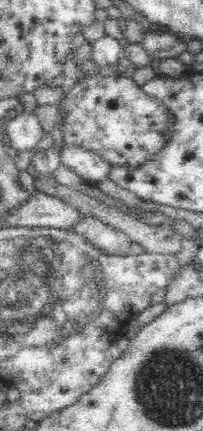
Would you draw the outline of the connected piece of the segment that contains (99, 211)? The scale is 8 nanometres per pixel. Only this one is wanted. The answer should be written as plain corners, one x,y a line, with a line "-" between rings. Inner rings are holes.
36,173
36,176
34,176
34,184
36,185
36,191
58,197
66,202
67,205
70,205
72,209
78,209
78,211
84,215
92,215
102,222
121,230
124,234
127,234
131,243
136,242
140,244
145,249
145,252
156,255
177,255
182,250
182,238
169,225
146,224
140,221
140,219
134,219
134,217
126,215
123,211
118,211
110,206
106,206
105,203
96,201
94,197
90,197
88,194
80,193
72,188
58,184
52,174

